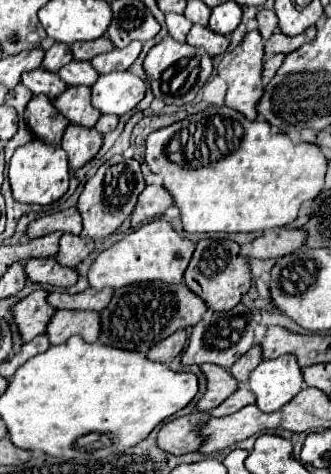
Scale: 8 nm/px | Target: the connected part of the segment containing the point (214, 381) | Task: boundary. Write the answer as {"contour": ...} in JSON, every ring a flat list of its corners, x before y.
{"contour":[[206,363,206,365,202,365,202,371,208,377,208,389,206,389,204,397,198,401,198,409,212,411,238,389,238,383,236,383,236,379,232,379,232,375,228,375,228,369,224,369,224,367]]}

